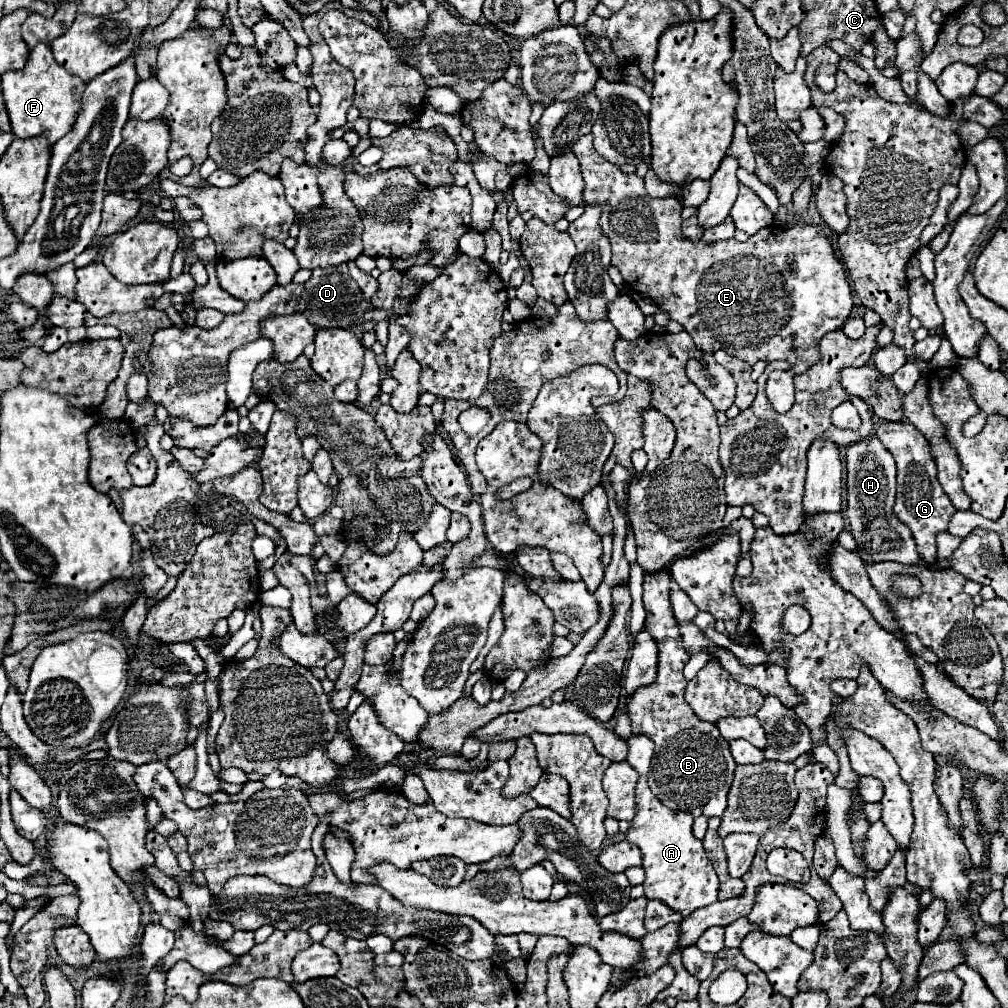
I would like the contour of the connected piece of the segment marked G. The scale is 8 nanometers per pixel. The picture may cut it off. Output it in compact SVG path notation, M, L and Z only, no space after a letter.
M881 422L875 436L883 442L883 446L893 454L897 462L897 502L893 512L903 524L911 528L921 558L927 564L935 564L935 536L939 530L947 530L947 522L955 514L955 508L937 482L937 468L931 456L931 448L925 436L909 422Z

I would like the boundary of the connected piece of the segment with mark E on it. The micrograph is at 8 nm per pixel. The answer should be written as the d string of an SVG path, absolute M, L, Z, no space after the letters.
M591 134L579 138L579 142L573 146L573 154L579 160L585 182L585 204L597 202L601 206L599 224L603 234L611 240L611 264L621 272L623 280L631 288L653 298L655 304L659 304L659 308L671 316L671 320L679 322L699 350L717 352L719 348L729 348L733 356L749 364L755 364L757 360L787 360L791 362L791 372L795 374L801 374L811 368L811 364L819 362L819 340L827 332L839 330L853 308L845 270L835 258L829 238L821 234L823 230L819 226L767 226L747 242L691 242L681 231L683 205L677 198L647 196L639 176L623 174L615 164L603 160L595 152Z

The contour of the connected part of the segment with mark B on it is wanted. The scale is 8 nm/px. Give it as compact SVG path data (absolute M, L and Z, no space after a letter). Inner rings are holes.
M645 572L643 582L643 604L647 610L647 632L659 646L659 676L657 682L639 688L629 702L627 714L631 720L633 734L643 734L653 740L655 754L651 760L649 788L653 794L671 810L683 810L693 816L723 816L727 806L727 792L731 788L735 760L729 750L729 742L723 740L715 724L707 724L695 716L691 706L685 702L685 678L683 668L689 660L681 644L677 620L669 602L669 572ZM699 730L699 732L683 732Z

